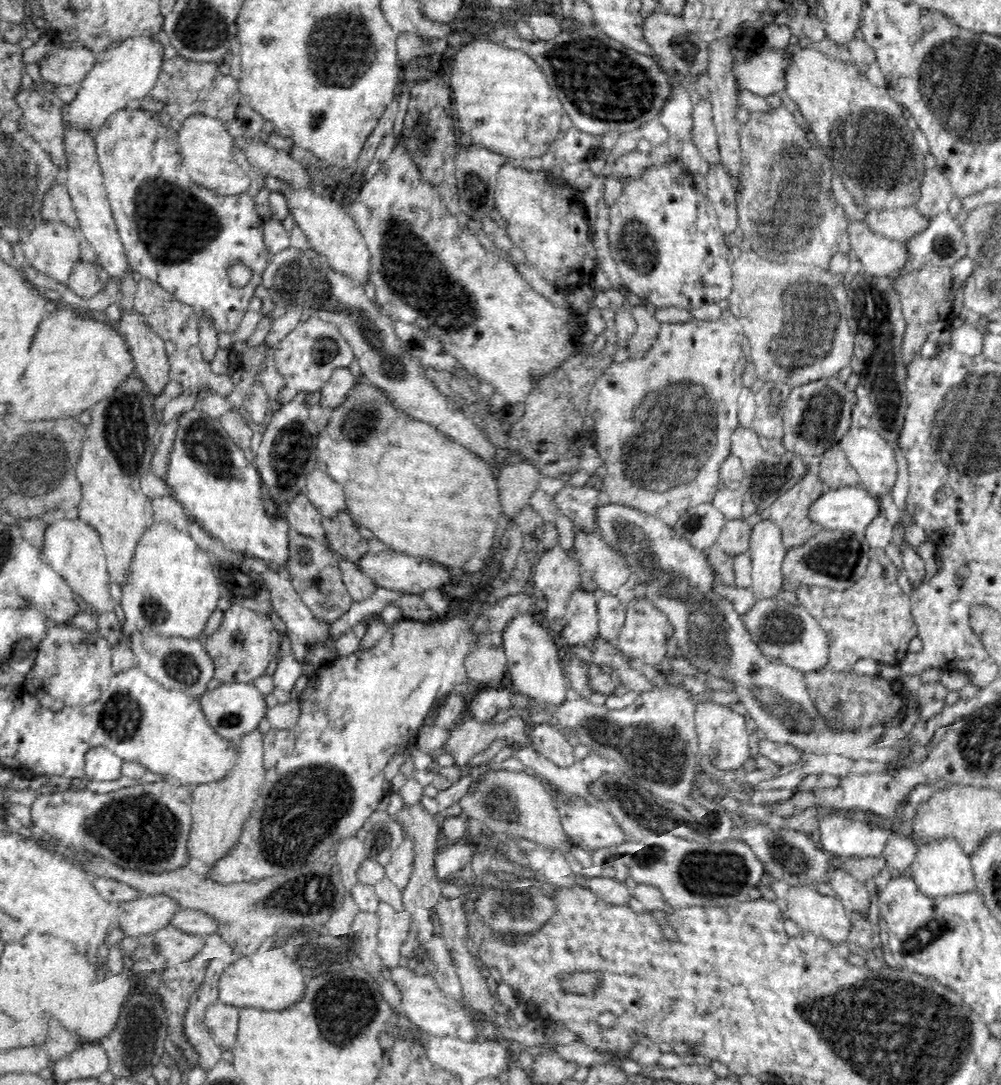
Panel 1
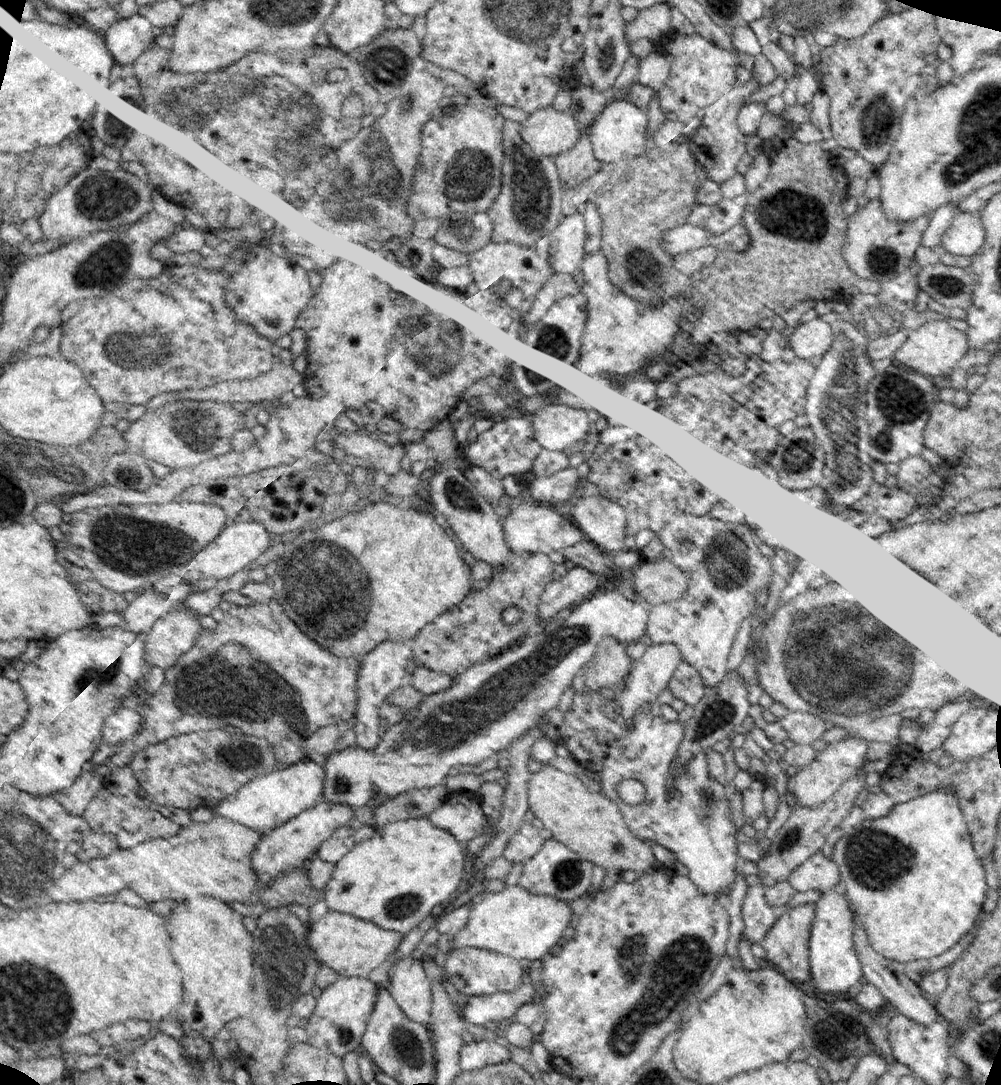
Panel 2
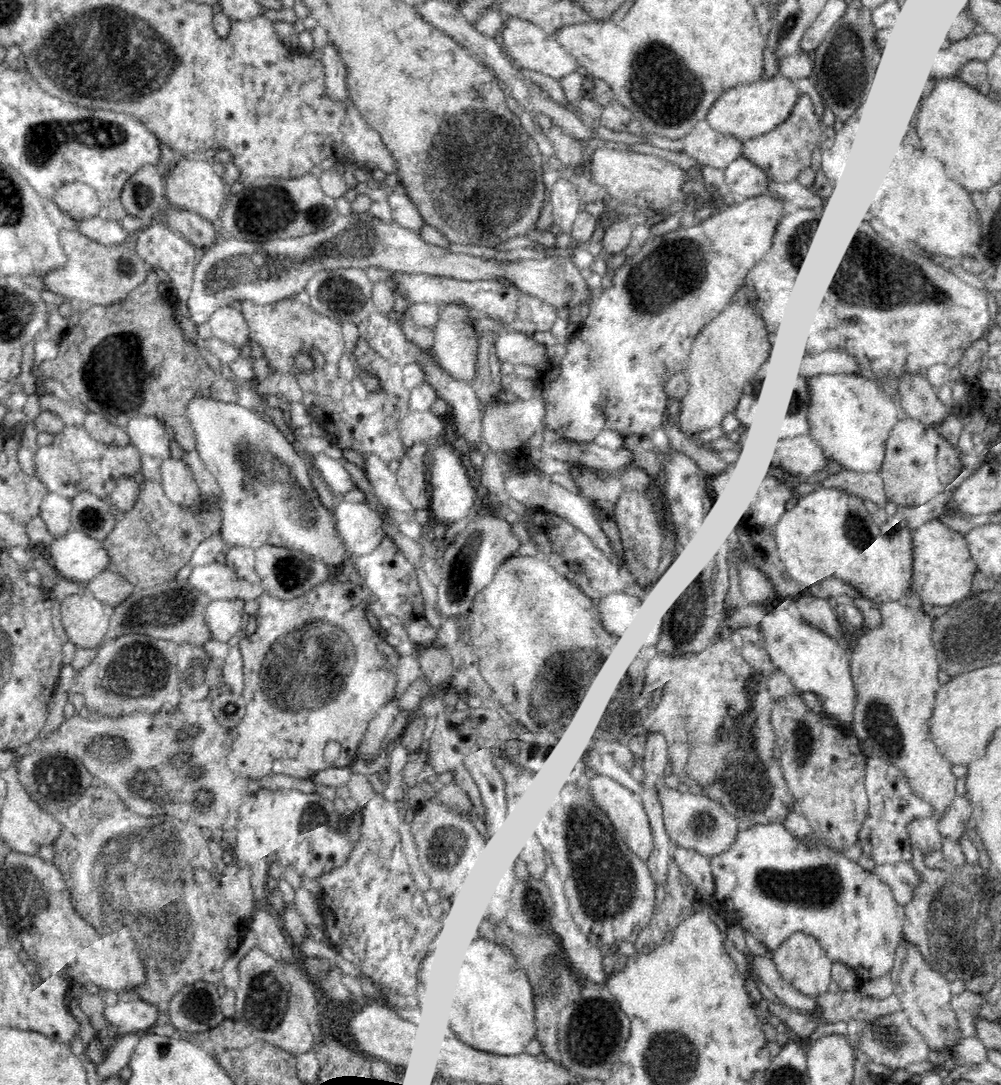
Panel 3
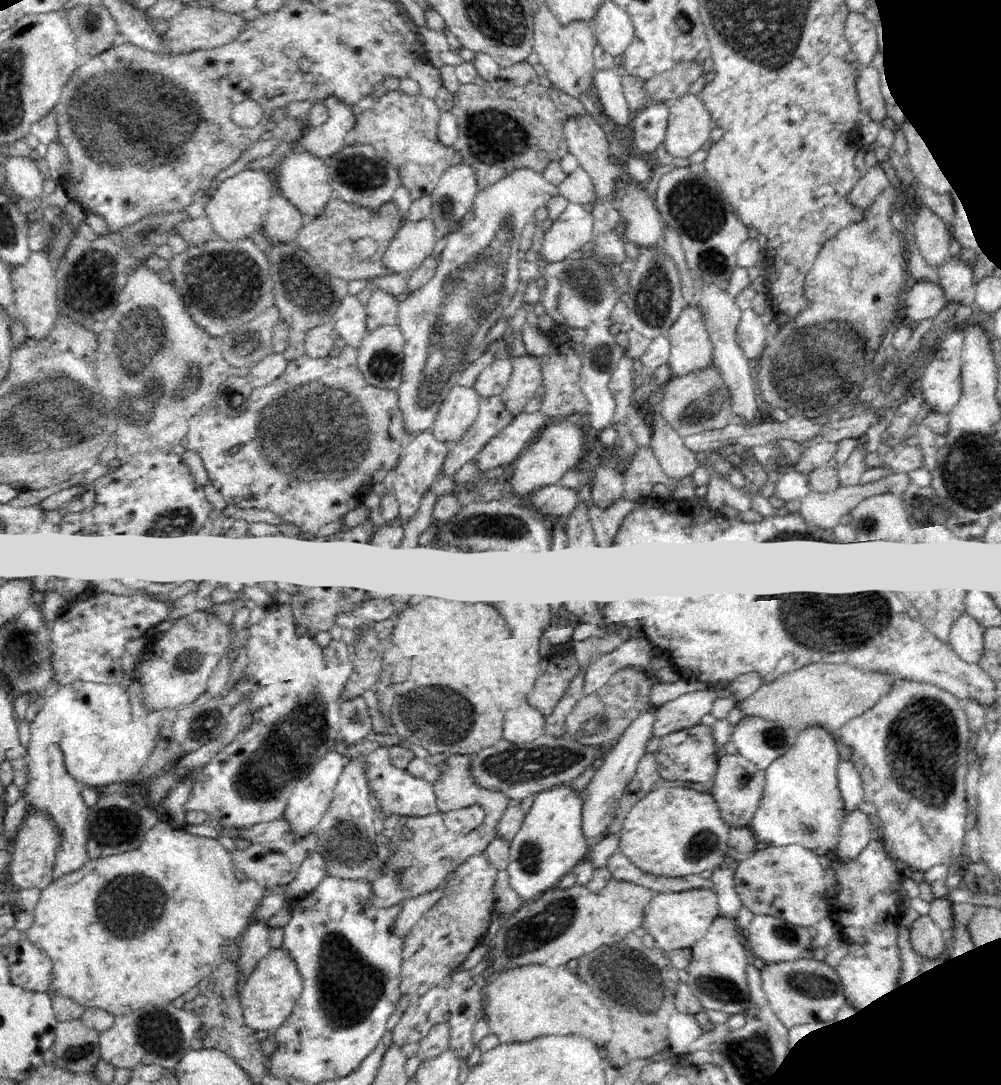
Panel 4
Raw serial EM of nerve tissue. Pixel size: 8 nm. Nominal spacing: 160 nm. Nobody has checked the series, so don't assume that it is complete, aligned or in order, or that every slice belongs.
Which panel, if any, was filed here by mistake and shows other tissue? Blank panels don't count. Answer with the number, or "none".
none

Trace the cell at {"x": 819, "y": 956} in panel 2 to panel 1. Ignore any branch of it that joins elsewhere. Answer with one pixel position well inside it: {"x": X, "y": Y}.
{"x": 268, "y": 980}

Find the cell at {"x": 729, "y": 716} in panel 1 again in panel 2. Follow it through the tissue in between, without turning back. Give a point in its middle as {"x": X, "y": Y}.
{"x": 810, "y": 340}

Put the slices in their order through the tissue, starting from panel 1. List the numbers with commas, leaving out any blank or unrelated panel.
1, 4, 3, 2

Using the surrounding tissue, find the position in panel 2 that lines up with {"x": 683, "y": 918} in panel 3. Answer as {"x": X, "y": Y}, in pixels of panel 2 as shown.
{"x": 82, "y": 605}

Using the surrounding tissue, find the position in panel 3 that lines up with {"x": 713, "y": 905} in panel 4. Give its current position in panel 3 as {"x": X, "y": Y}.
{"x": 942, "y": 520}

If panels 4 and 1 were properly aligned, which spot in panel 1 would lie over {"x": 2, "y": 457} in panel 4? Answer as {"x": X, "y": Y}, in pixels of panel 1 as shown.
{"x": 779, "y": 137}

